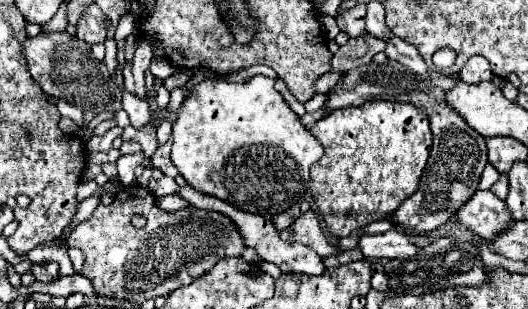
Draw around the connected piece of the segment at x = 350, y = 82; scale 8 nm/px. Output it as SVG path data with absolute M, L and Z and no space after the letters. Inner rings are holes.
M387 60L385 64L371 62L367 66L349 70L339 80L335 90L331 90L331 98L325 108L337 110L349 106L363 106L365 102L373 100L409 102L429 116L433 130L433 146L425 172L421 176L419 190L413 196L409 196L409 200L405 200L405 204L401 204L401 208L397 208L397 212L393 212L391 216L391 222L395 226L401 226L413 234L427 234L445 224L449 218L453 218L457 210L477 192L481 172L487 166L485 138L473 132L473 128L469 128L465 120L461 120L459 112L445 104L443 88L433 86L429 80L413 74L409 68L393 60Z

